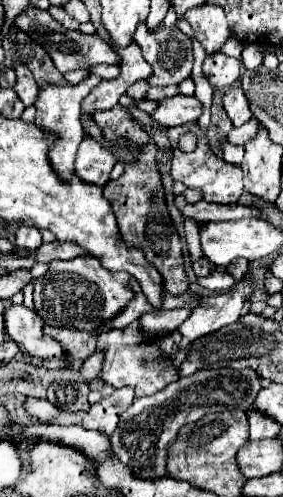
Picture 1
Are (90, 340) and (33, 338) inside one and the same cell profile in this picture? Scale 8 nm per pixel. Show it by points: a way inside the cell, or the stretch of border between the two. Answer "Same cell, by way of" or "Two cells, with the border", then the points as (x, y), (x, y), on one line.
Two cells, with the border (44, 325), (43, 332), (46, 335), (55, 338), (56, 341), (62, 343), (63, 348), (67, 351), (67, 359), (65, 363)

